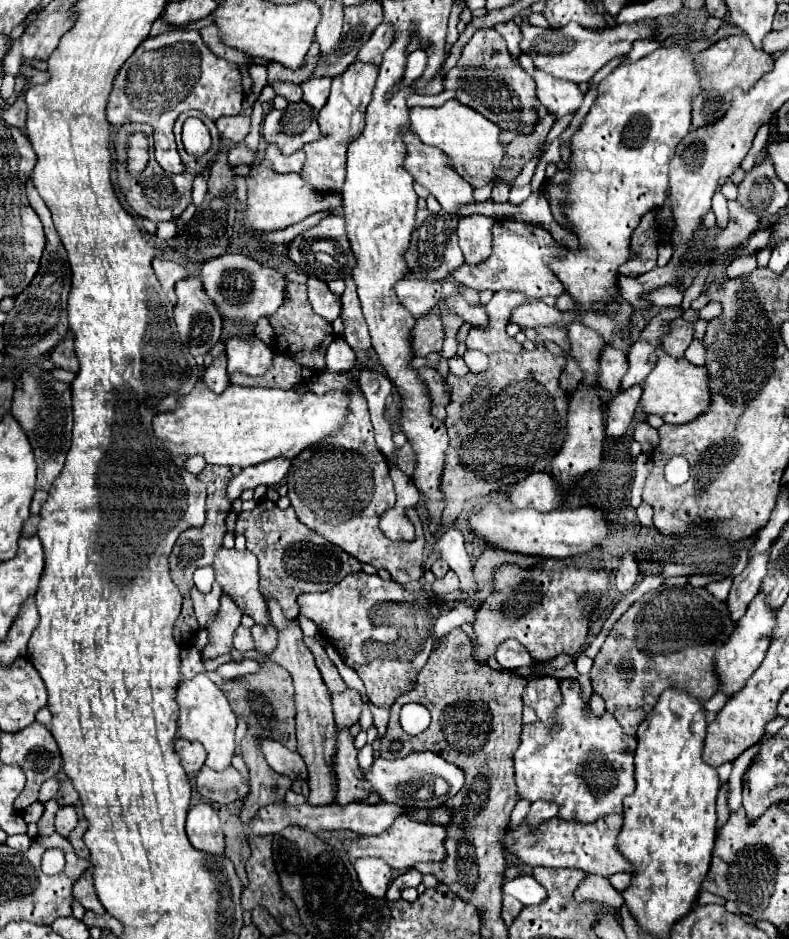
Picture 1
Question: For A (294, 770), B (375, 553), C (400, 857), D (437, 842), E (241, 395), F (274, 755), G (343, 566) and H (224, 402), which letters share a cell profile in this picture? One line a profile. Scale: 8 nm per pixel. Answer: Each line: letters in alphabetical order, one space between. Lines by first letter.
A F
B
C D
E H
G

